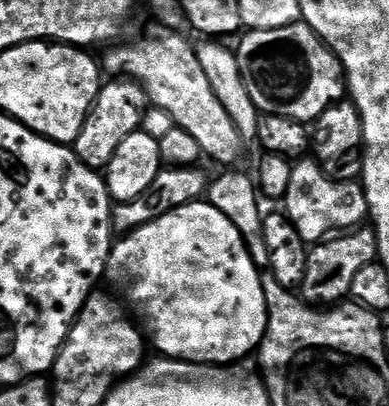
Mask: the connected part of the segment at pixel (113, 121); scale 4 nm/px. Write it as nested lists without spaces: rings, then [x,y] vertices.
[[[119,77],[115,83],[104,82],[99,88],[99,95],[95,98],[95,104],[87,115],[85,125],[73,144],[73,150],[86,167],[92,167],[94,171],[102,172],[109,165],[113,153],[117,153],[117,145],[125,141],[133,132],[143,126],[143,114],[147,112],[149,100],[143,88],[134,81]]]

